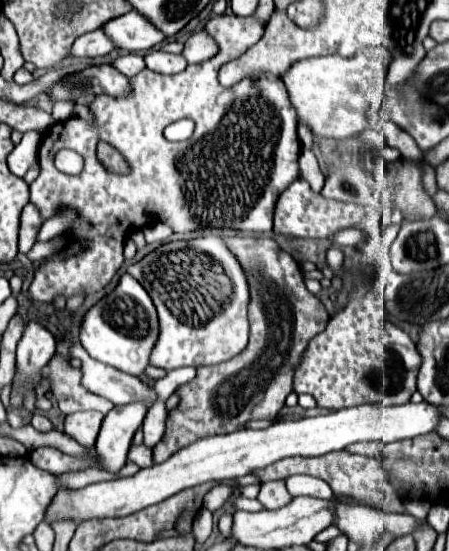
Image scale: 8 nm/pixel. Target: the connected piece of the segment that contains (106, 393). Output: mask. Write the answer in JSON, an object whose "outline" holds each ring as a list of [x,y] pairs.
{"outline":[[[90,355],[82,357],[80,371],[82,385],[100,397],[106,397],[114,405],[126,405],[132,401],[156,401],[154,389],[142,383],[138,377],[118,371],[110,365],[102,365]]]}

